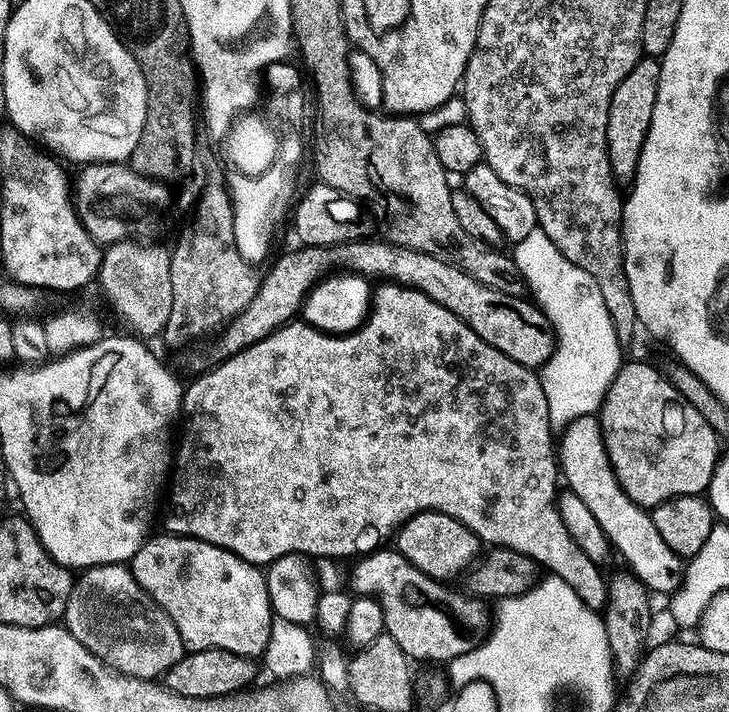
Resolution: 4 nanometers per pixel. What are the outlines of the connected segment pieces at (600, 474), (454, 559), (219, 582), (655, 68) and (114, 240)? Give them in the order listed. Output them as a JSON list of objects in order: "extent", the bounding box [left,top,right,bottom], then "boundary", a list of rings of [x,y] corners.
[{"extent":[558,416,685,593],"boundary":[[[596,416],[578,418],[563,429],[561,436],[564,437],[558,440],[558,463],[567,491],[586,502],[590,514],[598,518],[598,526],[606,530],[613,549],[632,567],[629,568],[631,575],[638,577],[649,593],[677,593],[684,582],[685,561],[662,542],[662,534],[658,534],[651,515],[639,508],[617,482],[599,419]]]},{"extent":[394,512,482,582],"boundary":[[[424,512],[400,529],[394,540],[395,547],[415,568],[430,578],[452,582],[455,576],[463,577],[481,559],[482,541],[462,522],[446,514]]]},{"extent":[130,535,274,657],"boundary":[[[153,535],[130,561],[130,567],[142,590],[170,614],[174,626],[178,626],[178,634],[182,634],[185,649],[194,652],[226,650],[239,656],[263,657],[270,646],[274,623],[267,575],[257,565],[247,564],[234,553],[213,544],[190,540],[187,536],[163,535]]]},{"extent":[606,58,662,186],"boundary":[[[644,58],[630,75],[622,81],[622,86],[614,90],[614,102],[610,102],[610,126],[606,130],[606,142],[610,154],[610,166],[617,185],[628,186],[636,179],[638,166],[642,162],[642,150],[654,122],[654,106],[658,106],[658,90],[662,70],[661,61]]]},{"extent":[74,163,173,246],"boundary":[[[127,163],[122,164],[89,164],[83,169],[84,172],[80,176],[80,181],[77,179],[74,184],[74,203],[76,206],[76,211],[80,213],[80,220],[84,223],[84,228],[89,234],[96,239],[97,244],[101,246],[111,246],[113,244],[122,244],[125,242],[135,241],[137,238],[144,238],[140,236],[156,236],[160,232],[160,227],[164,224],[164,215],[168,212],[168,207],[172,204],[172,191],[173,189],[169,185],[158,181],[151,180],[148,176],[143,176],[138,174],[131,166]]]}]

